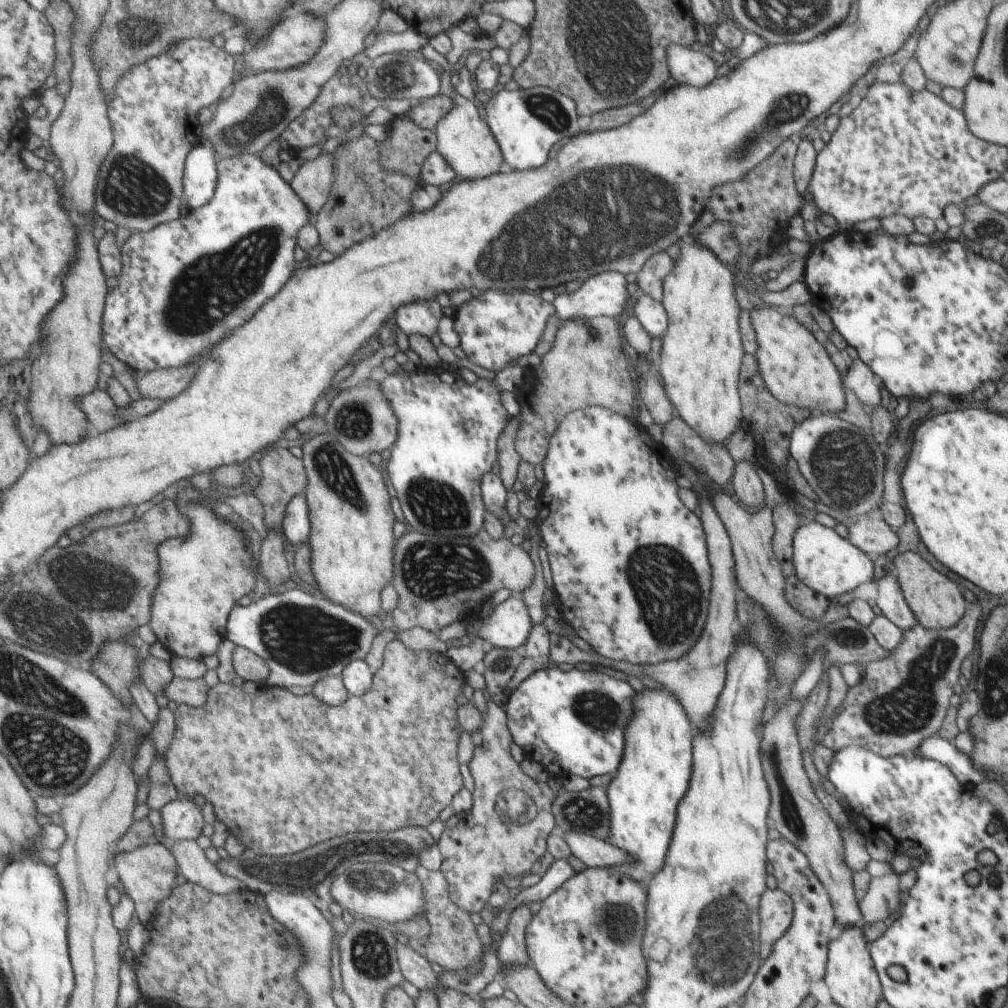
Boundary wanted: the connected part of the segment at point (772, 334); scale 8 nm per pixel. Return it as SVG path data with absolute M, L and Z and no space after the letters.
M754 308L749 312L750 323L756 338L755 358L758 361L758 371L773 397L787 405L809 409L816 413L839 413L845 409L845 394L841 388L841 378L835 366L831 364L827 352L823 350L823 346L803 328L803 325L797 324L792 316L783 317L767 308Z

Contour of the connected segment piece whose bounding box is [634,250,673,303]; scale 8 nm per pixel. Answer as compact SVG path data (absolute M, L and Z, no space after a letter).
M665 250L651 254L635 273L634 287L639 287L645 295L661 303L663 277L671 271L672 267L673 261Z

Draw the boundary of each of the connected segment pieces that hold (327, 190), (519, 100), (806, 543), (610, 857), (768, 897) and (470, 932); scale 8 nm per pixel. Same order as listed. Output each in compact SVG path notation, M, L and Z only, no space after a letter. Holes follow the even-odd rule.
M335 151L319 154L300 165L290 181L295 192L307 203L314 222L316 214L327 204L333 188L336 166Z
M528 87L518 90L499 89L489 94L485 107L487 124L501 148L504 170L537 169L545 165L550 149L562 138L581 132L577 125L574 99L551 87Z
M810 518L794 534L794 571L799 582L829 599L873 578L873 564L862 550Z
M569 833L560 835L569 846L569 850L577 860L589 868L618 867L630 865L632 856L614 844L595 837Z
M767 889L762 894L762 901L759 902L759 946L763 958L793 923L793 900L789 900L789 897L790 895L779 889Z
M419 865L414 873L421 881L424 890L424 915L429 924L429 932L423 940L409 939L410 947L428 963L437 964L443 971L467 969L482 956L483 939L475 931L475 925L469 919L469 913L457 908L447 896L447 882L439 871L428 871ZM431 892L431 896L429 896Z

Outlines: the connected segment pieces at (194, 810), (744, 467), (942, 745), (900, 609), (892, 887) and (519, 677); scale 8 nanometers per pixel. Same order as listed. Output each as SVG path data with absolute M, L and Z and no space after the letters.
M174 800L161 809L162 831L166 837L162 842L173 845L177 841L193 839L201 836L205 818L203 812L193 804L192 800Z
M744 459L734 464L731 477L731 488L741 504L749 510L763 506L763 486L755 473L755 465Z
M937 734L923 740L914 754L921 755L923 759L933 759L934 762L940 762L948 767L965 787L971 787L985 778L991 778L987 773L976 771L970 756L957 750L949 741L943 740Z
M887 575L878 580L876 584L877 599L875 602L881 610L883 618L902 631L911 629L912 626L918 624L918 620L908 607L903 590L895 577Z
M891 871L889 874L871 878L867 892L858 902L862 923L888 922L901 908L899 874Z
M535 625L531 628L530 634L526 638L526 645L520 650L522 660L508 680L505 686L507 689L503 689L503 691L508 690L511 693L532 672L555 666L550 659L549 643L548 632L543 625Z

